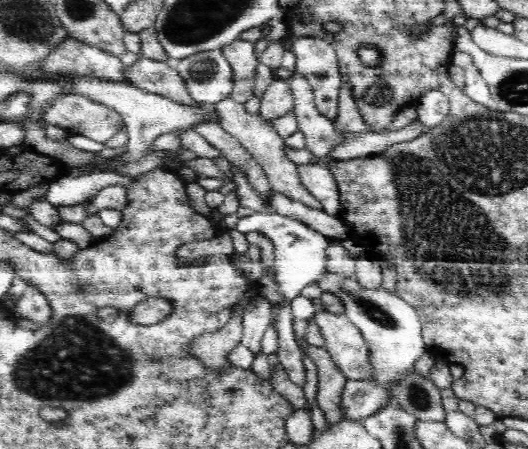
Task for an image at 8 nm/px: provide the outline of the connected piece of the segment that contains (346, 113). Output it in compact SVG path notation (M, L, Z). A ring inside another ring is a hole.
M343 83L338 95L338 110L334 126L344 133L372 133L370 127L364 125L363 116L352 95L351 84Z

